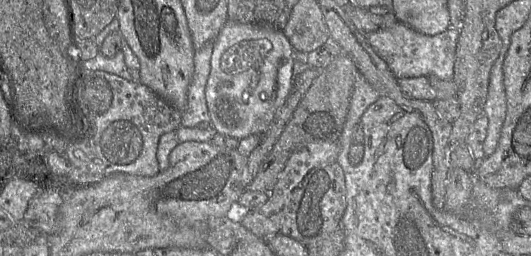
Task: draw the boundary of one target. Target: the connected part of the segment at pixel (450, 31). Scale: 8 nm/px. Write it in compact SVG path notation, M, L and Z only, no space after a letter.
M396 22L390 27L366 33L364 36L366 42L387 63L397 79L435 75L442 80L453 80L459 28L449 25L441 33L428 35L407 24Z

